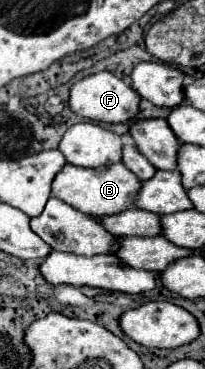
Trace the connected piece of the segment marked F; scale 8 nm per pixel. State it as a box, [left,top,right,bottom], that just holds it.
[69,71,141,123]

